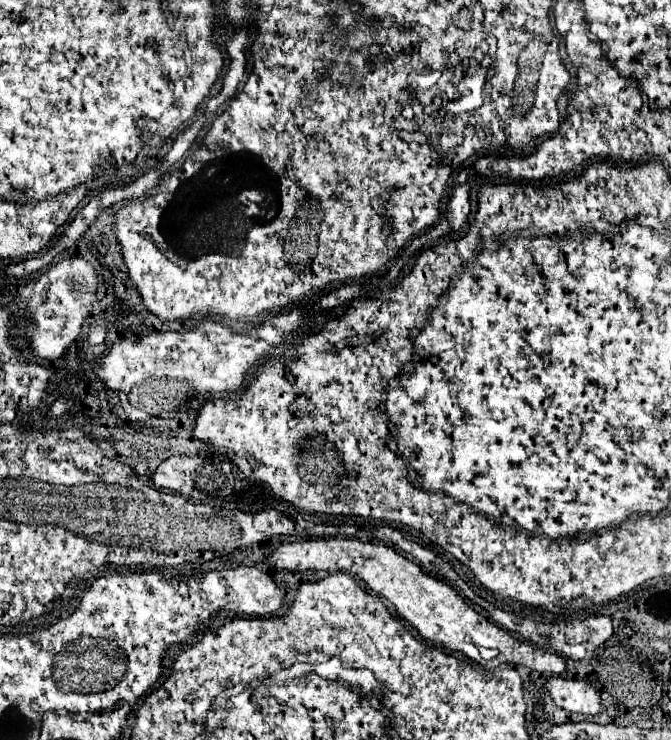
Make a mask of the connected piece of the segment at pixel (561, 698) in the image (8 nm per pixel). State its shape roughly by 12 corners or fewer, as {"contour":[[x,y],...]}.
{"contour":[[551,676],[545,688],[567,712],[597,716],[599,692],[587,682]]}

